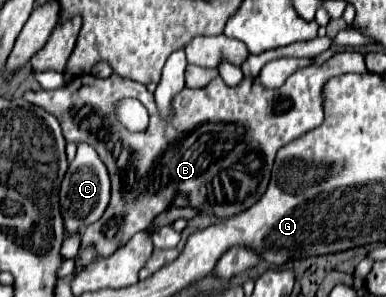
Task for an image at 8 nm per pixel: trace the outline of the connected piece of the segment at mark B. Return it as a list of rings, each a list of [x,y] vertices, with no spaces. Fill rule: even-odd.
[[[341,52],[319,66],[299,68],[285,80],[285,84],[279,90],[267,90],[259,78],[243,78],[237,86],[229,88],[221,80],[221,76],[217,76],[205,88],[199,88],[199,90],[183,88],[173,98],[173,116],[167,122],[157,114],[157,104],[153,94],[143,84],[135,84],[133,80],[127,80],[119,74],[113,74],[107,80],[85,74],[85,76],[73,78],[73,82],[67,88],[63,86],[49,92],[47,90],[25,92],[25,100],[29,100],[33,106],[43,108],[45,112],[53,114],[59,120],[63,138],[67,142],[93,144],[93,148],[101,156],[111,176],[111,202],[105,214],[101,216],[101,220],[91,224],[91,228],[83,230],[81,248],[79,248],[79,254],[75,256],[73,274],[79,274],[95,258],[111,256],[117,248],[125,246],[133,238],[133,234],[147,232],[153,226],[155,216],[165,212],[177,194],[185,192],[191,198],[193,208],[197,208],[201,214],[211,214],[219,218],[231,218],[247,210],[249,206],[253,206],[267,190],[271,166],[273,166],[277,150],[283,148],[293,138],[299,138],[305,132],[317,128],[323,122],[321,88],[331,76],[345,74],[345,72],[365,72],[363,56],[357,52]],[[123,98],[137,98],[147,108],[149,126],[145,132],[131,134],[115,118],[115,106]]]

